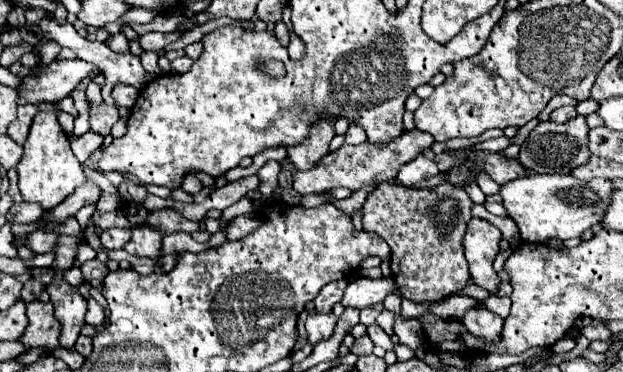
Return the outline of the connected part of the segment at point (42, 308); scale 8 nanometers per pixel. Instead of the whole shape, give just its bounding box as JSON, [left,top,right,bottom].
[19,302,59,350]

